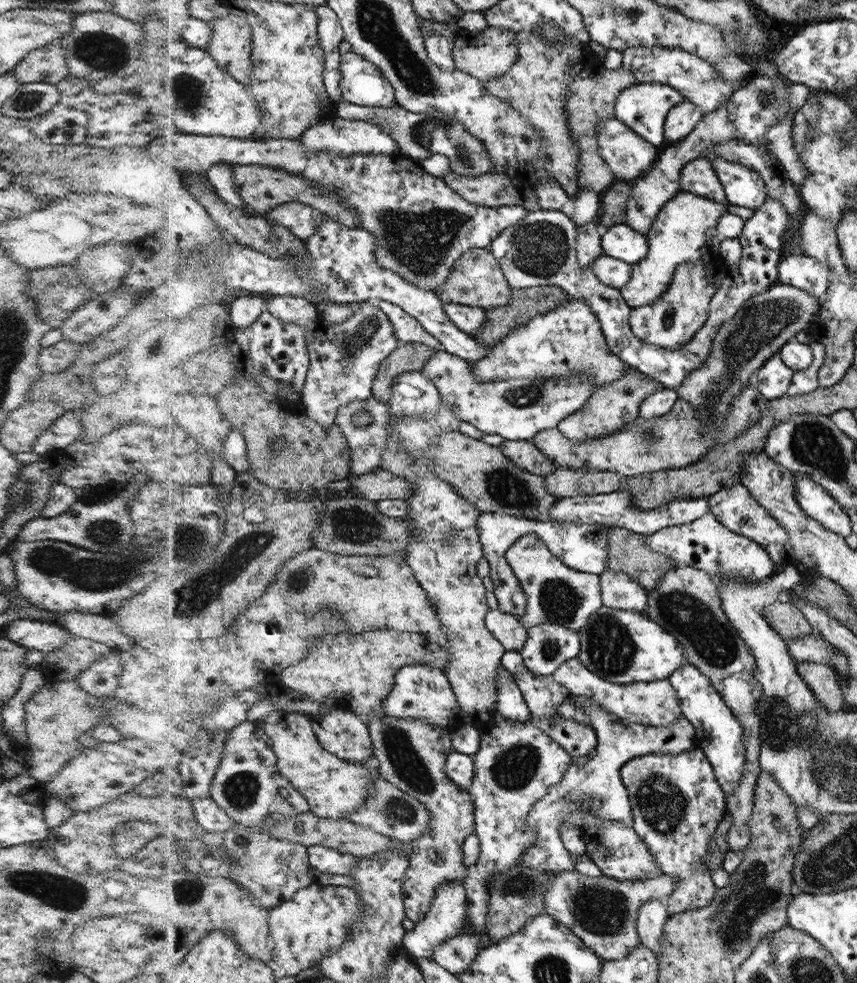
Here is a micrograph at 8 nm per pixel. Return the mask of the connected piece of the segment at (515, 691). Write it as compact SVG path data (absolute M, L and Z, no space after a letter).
M500 673L495 679L498 686L498 704L495 705L495 712L503 715L511 721L527 721L531 719L528 705L525 703L519 686L515 683L512 675Z

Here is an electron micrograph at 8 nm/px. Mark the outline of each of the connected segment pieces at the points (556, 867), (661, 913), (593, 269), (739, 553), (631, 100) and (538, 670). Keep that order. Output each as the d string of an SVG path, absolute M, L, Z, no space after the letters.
M570 695L575 705L583 708L590 714L591 727L597 734L597 745L593 755L586 764L571 763L563 780L558 785L552 785L548 796L540 798L535 808L530 810L527 826L535 830L536 842L527 848L523 854L522 864L542 872L566 871L573 867L573 859L567 855L567 850L560 840L560 827L569 822L584 830L584 821L587 814L596 814L603 820L618 820L622 823L631 823L634 811L631 806L630 792L622 779L622 767L633 757L641 757L652 753L677 755L696 748L695 728L686 718L680 717L674 725L650 726L626 722L623 718L612 714L612 711L601 707L592 699Z
M652 900L639 908L638 933L641 944L654 951L656 957L661 954L661 940L664 934L664 925L670 917L670 912L664 900Z
M602 254L588 268L588 273L594 273L606 286L621 289L630 280L631 270L631 264Z
M710 512L693 522L670 526L667 529L658 530L655 534L646 535L646 545L654 553L660 553L672 559L678 568L693 567L706 571L714 582L719 574L731 574L754 583L754 581L766 580L777 571L766 548L750 538L731 532Z
M658 83L636 84L634 87L630 86L622 90L616 98L614 118L626 123L636 134L643 136L654 146L663 148L666 138L667 115L673 108L686 100L683 94L680 94L680 91L672 88L672 86Z
M541 624L528 629L526 644L520 650L523 664L537 675L553 677L561 665L579 657L580 634L572 627Z

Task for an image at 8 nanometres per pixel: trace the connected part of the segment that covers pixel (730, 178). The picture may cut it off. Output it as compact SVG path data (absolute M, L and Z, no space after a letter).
M712 157L709 161L726 188L728 204L755 209L767 200L766 184L751 168L723 158Z

